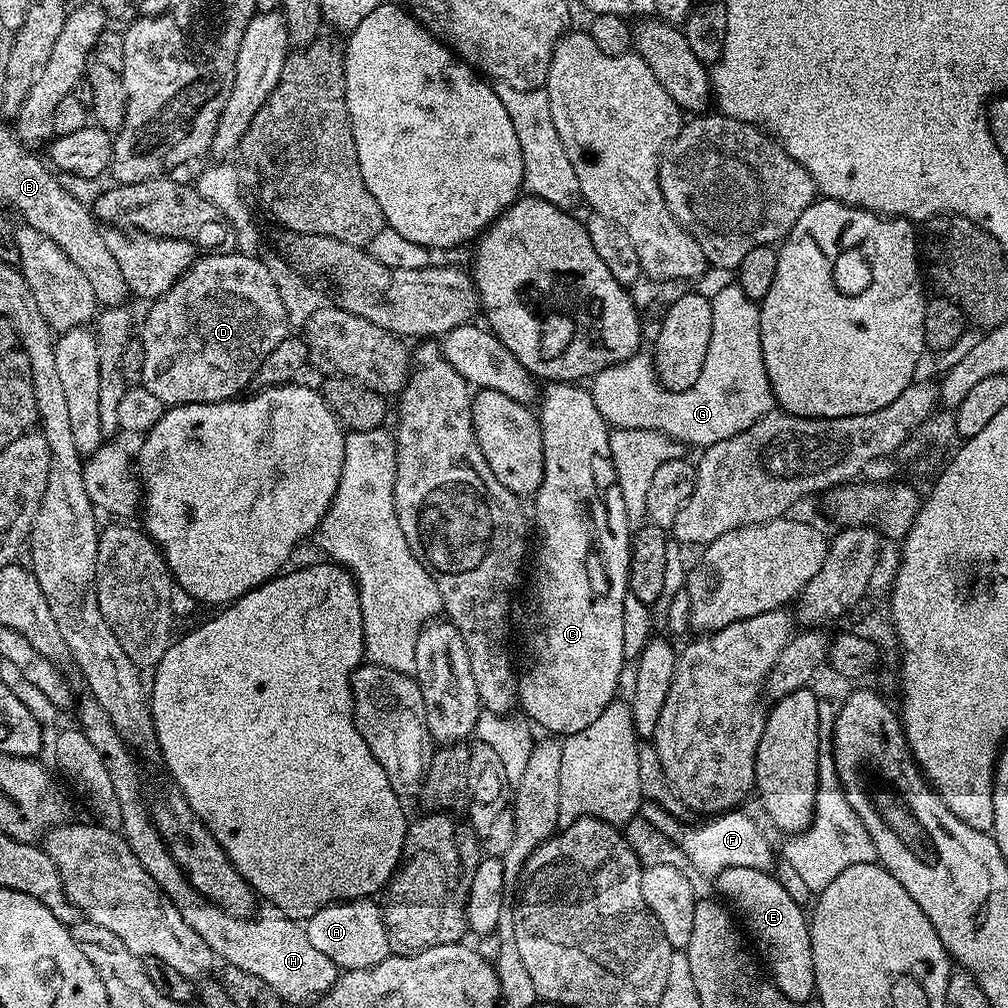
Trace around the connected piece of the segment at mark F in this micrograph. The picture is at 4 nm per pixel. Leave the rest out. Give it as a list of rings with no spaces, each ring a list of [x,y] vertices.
[[[644,802],[640,805],[638,816],[650,822],[655,829],[660,830],[662,834],[666,834],[668,838],[682,848],[689,865],[696,867],[698,871],[705,872],[709,878],[715,878],[720,872],[728,867],[754,867],[759,869],[771,869],[772,866],[772,848],[768,845],[768,840],[764,837],[764,832],[747,816],[746,813],[740,812],[744,810],[728,810],[723,814],[713,818],[708,818],[705,824],[683,824],[676,816],[668,813],[669,809],[665,805],[655,802]]]

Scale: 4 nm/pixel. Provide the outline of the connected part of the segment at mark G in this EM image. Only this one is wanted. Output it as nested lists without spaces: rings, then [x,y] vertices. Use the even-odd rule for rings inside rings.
[[[736,282],[722,285],[711,294],[710,301],[712,333],[709,349],[698,380],[688,390],[672,392],[664,388],[656,375],[653,353],[648,350],[637,350],[630,358],[614,366],[606,366],[591,377],[594,406],[598,406],[598,414],[602,414],[613,429],[660,432],[685,446],[693,444],[696,450],[703,450],[714,442],[742,434],[742,430],[752,423],[753,414],[765,407],[760,397],[767,381],[759,344],[760,304],[747,297]]]

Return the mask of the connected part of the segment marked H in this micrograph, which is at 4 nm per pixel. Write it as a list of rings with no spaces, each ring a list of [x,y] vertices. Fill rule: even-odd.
[[[181,869],[176,872],[176,880],[172,880],[172,876],[164,876],[164,880],[156,885],[175,906],[178,914],[182,914],[186,926],[190,926],[190,930],[194,930],[194,934],[198,934],[206,946],[210,946],[213,957],[220,959],[221,956],[225,965],[236,966],[262,978],[285,1005],[315,1001],[334,986],[338,967],[310,942],[301,921],[289,920],[287,916],[279,914],[264,916],[261,920],[226,914],[226,910],[209,904],[198,890],[194,890]]]

